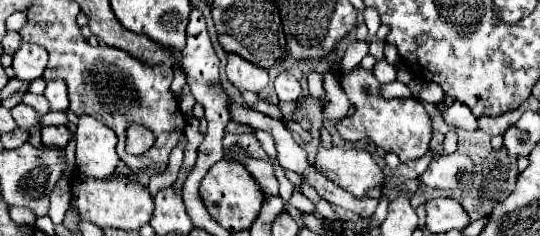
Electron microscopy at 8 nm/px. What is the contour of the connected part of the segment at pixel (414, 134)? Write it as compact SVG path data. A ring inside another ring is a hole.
M357 65L347 75L339 75L339 83L341 83L341 89L345 91L345 95L349 97L349 101L355 103L353 117L337 123L337 131L345 141L357 143L361 139L367 139L367 141L375 143L379 149L383 149L385 153L395 153L403 163L411 161L411 159L419 159L427 153L433 129L431 129L431 119L425 113L425 107L421 101L415 101L413 97L383 99L381 83L375 79L373 71L363 69L361 65ZM363 85L371 87L371 93L365 93Z

